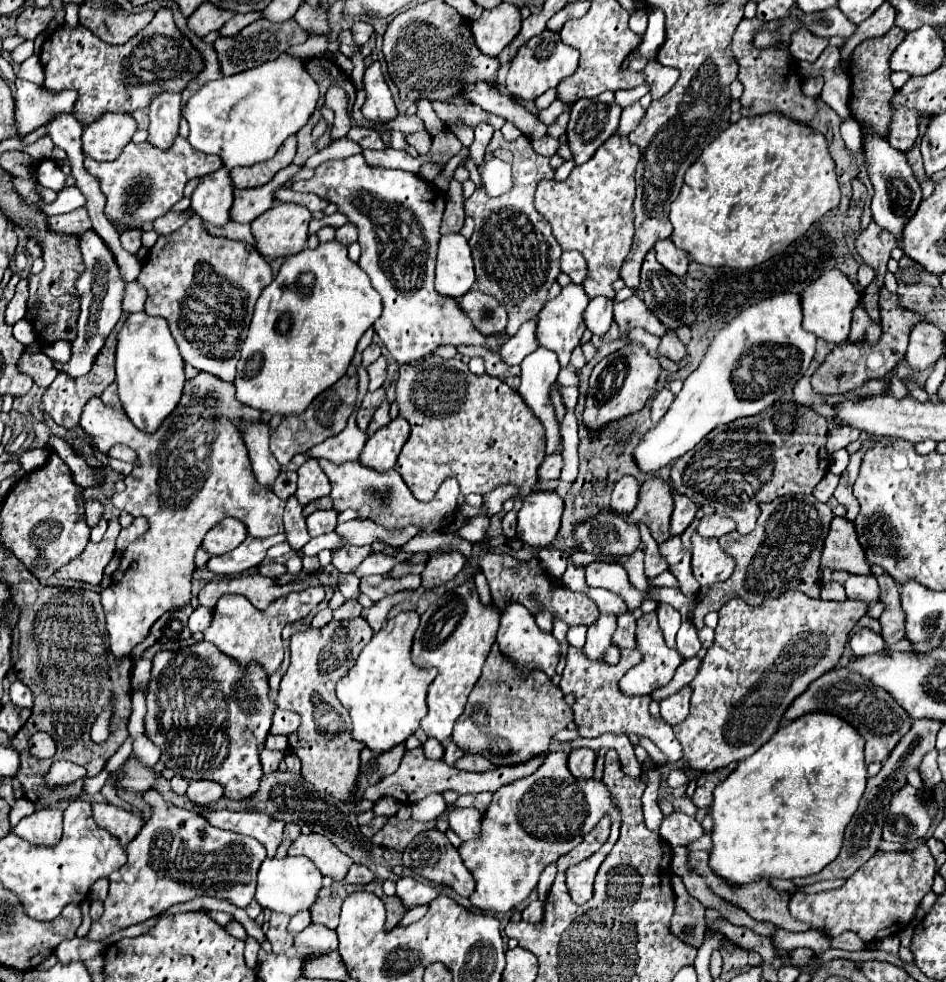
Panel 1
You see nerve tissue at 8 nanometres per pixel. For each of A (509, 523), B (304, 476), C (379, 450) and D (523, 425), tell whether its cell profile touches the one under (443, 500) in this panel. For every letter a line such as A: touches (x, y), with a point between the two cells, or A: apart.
A: apart
B: touches (326, 475)
C: touches (374, 468)
D: touches (435, 491)

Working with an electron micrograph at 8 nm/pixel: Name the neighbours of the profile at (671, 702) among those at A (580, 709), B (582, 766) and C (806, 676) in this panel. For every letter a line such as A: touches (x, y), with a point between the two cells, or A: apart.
A: touches (666, 722)
B: apart
C: touches (688, 708)

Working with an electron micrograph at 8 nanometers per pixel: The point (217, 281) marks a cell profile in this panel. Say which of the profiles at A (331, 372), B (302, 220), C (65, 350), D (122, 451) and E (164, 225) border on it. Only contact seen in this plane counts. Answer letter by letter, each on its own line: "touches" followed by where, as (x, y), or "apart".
A: touches (248, 328)
B: touches (261, 254)
C: apart
D: apart
E: touches (178, 228)

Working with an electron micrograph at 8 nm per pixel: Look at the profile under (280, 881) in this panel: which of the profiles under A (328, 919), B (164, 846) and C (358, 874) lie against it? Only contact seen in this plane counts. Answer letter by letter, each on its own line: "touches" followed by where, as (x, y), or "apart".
A: touches (316, 898)
B: touches (257, 875)
C: apart

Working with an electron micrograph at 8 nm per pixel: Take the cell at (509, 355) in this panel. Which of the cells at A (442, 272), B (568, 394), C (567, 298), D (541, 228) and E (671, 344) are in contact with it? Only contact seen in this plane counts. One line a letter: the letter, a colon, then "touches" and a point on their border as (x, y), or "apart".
A: apart
B: apart
C: touches (536, 332)
D: touches (522, 324)
E: apart

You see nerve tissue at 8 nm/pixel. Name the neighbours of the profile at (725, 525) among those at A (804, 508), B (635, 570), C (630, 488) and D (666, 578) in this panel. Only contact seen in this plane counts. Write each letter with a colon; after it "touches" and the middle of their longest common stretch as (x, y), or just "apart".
A: touches (727, 533)
B: apart
C: apart
D: apart

